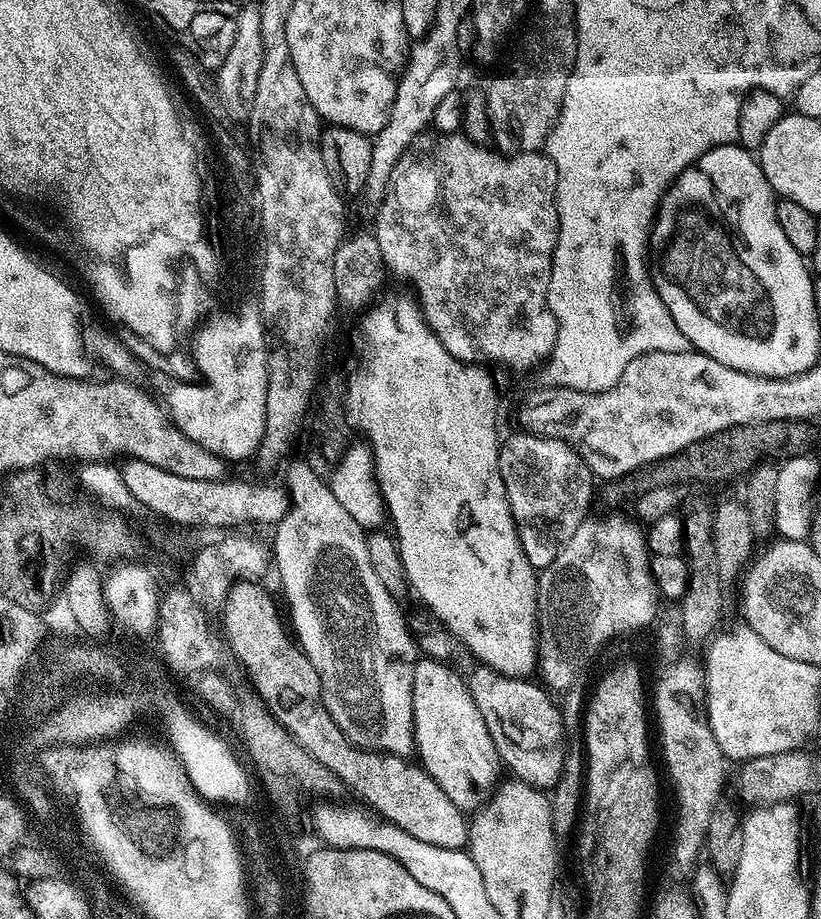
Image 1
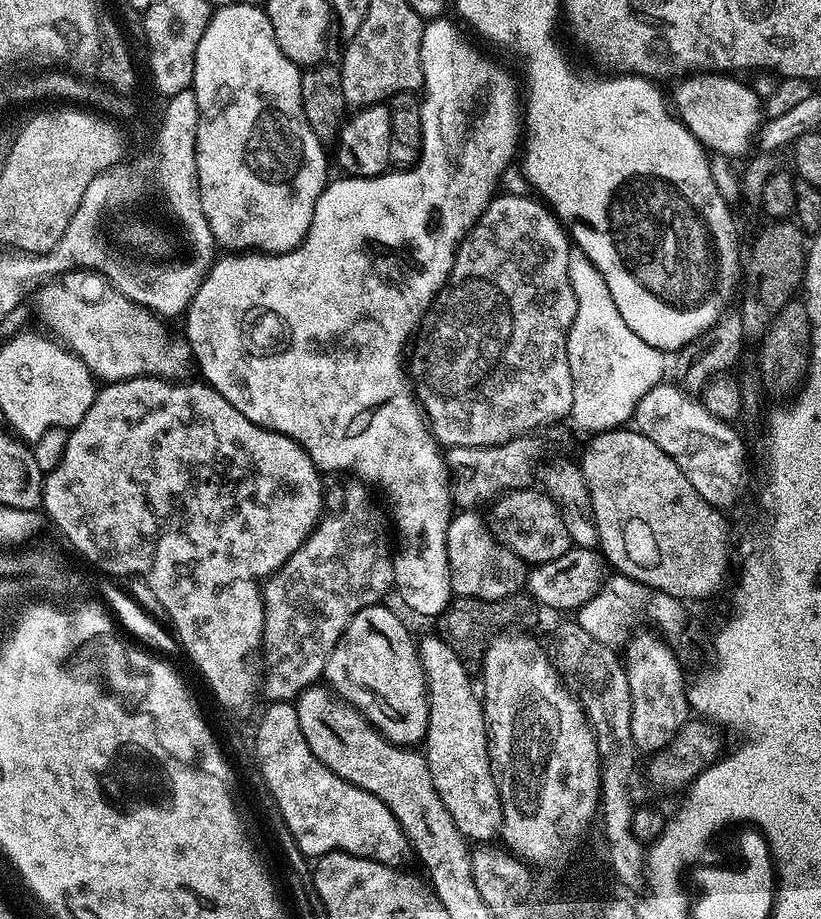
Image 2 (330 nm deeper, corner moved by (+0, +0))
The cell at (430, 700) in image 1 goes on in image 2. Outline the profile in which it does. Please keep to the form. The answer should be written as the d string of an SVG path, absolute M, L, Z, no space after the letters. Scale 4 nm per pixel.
M383 603L364 608L346 626L324 668L327 683L357 708L387 739L416 746L428 732L428 681L420 665L417 641Z

